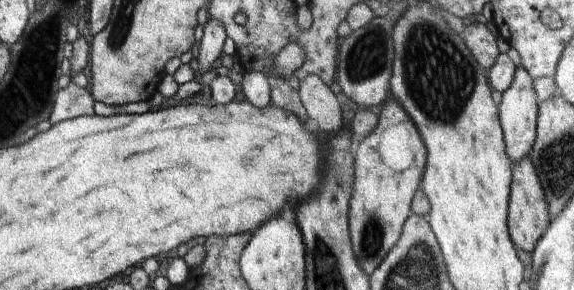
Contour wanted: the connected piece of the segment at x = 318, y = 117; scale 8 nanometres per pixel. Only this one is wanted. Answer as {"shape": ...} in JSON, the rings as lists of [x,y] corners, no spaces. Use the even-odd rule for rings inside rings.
{"shape":[[[308,75],[300,81],[299,99],[315,128],[326,133],[340,131],[344,124],[335,88],[324,85],[314,75]]]}

